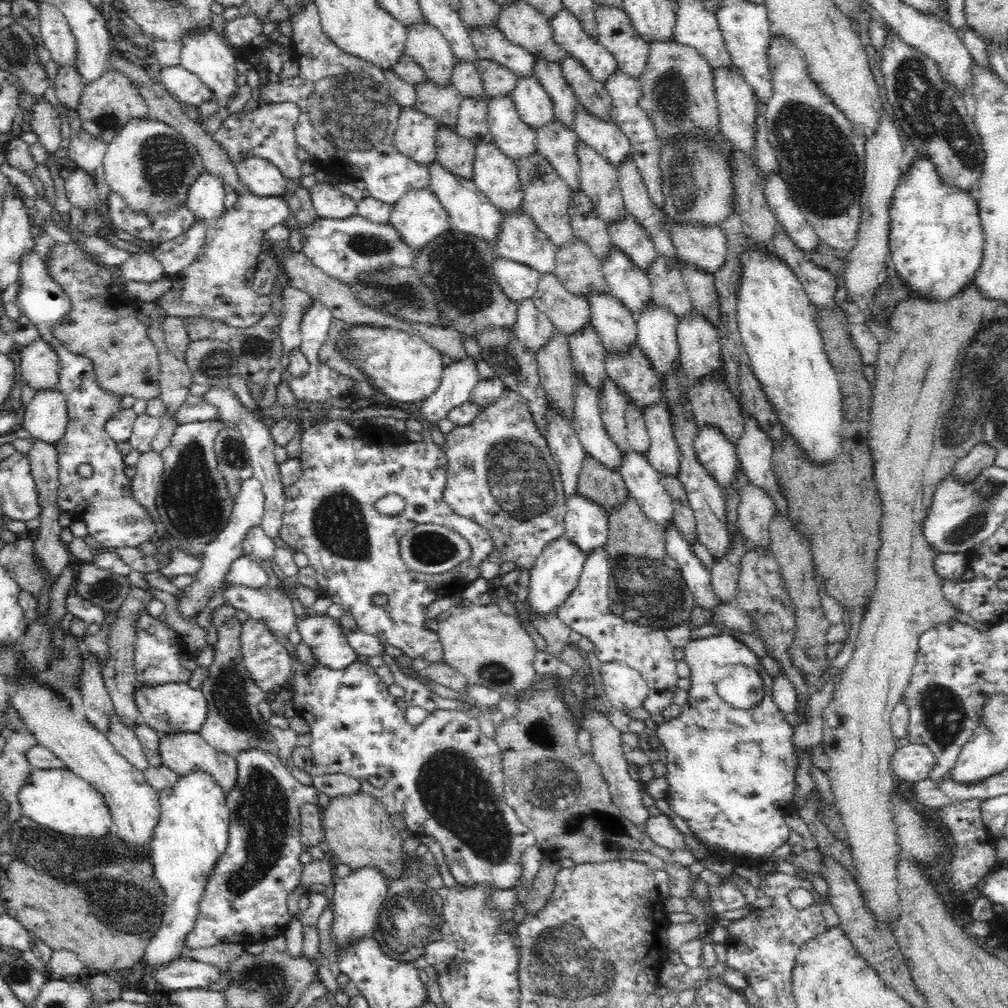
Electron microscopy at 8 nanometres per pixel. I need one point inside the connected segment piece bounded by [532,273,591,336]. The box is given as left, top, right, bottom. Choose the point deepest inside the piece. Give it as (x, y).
(569, 314)

